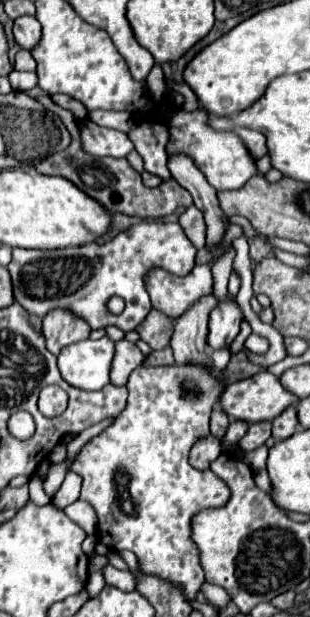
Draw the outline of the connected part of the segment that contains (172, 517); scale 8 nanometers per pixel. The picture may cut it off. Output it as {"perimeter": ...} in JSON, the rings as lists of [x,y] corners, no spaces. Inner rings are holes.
{"perimeter":[[[139,366],[131,372],[127,390],[129,400],[119,418],[89,440],[79,452],[71,470],[83,476],[81,500],[87,500],[97,512],[99,542],[109,550],[131,550],[141,568],[147,574],[155,574],[173,584],[179,584],[189,600],[193,600],[203,584],[203,570],[199,564],[199,548],[191,540],[191,518],[207,508],[221,508],[229,500],[227,484],[211,470],[197,470],[189,464],[189,450],[201,438],[209,434],[211,410],[221,396],[225,384],[219,372],[203,366]]]}

